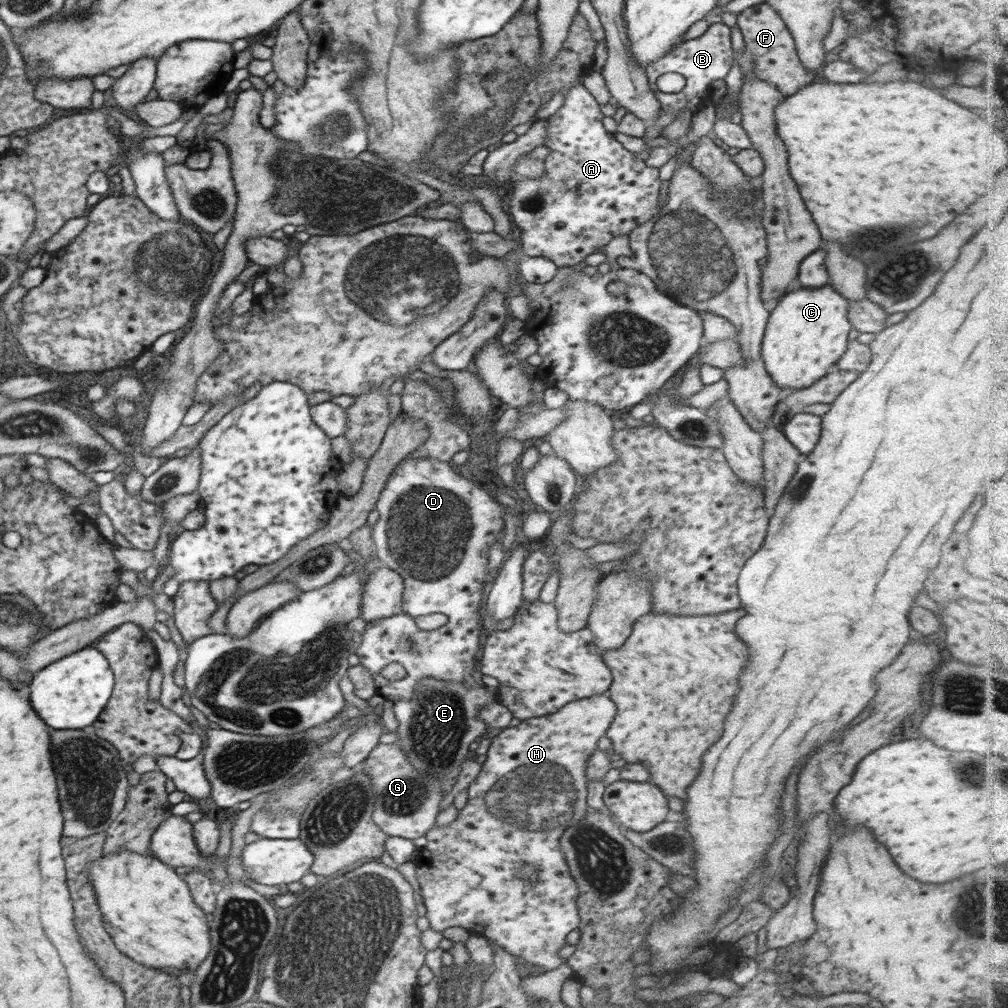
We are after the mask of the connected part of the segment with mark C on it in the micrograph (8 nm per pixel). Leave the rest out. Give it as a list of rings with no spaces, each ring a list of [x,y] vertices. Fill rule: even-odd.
[[[829,284],[787,292],[770,307],[769,319],[761,342],[761,358],[772,380],[781,388],[803,389],[826,376],[846,352],[848,334],[853,329],[848,320],[849,302]]]

